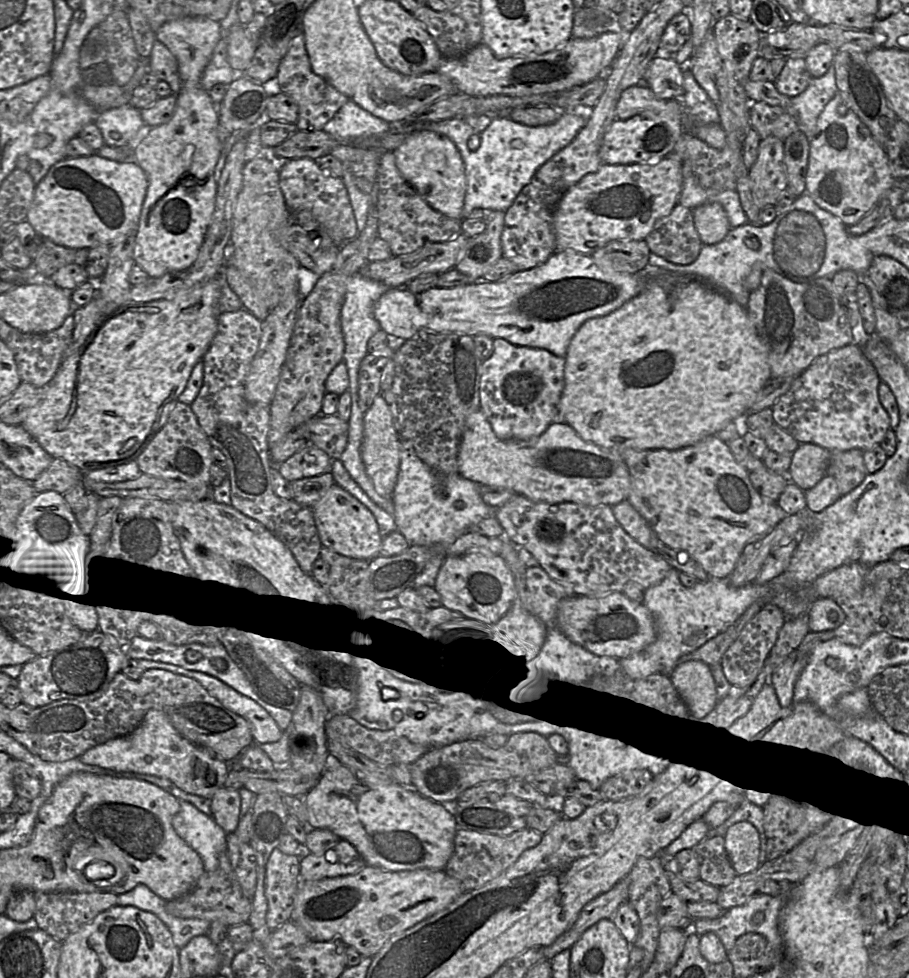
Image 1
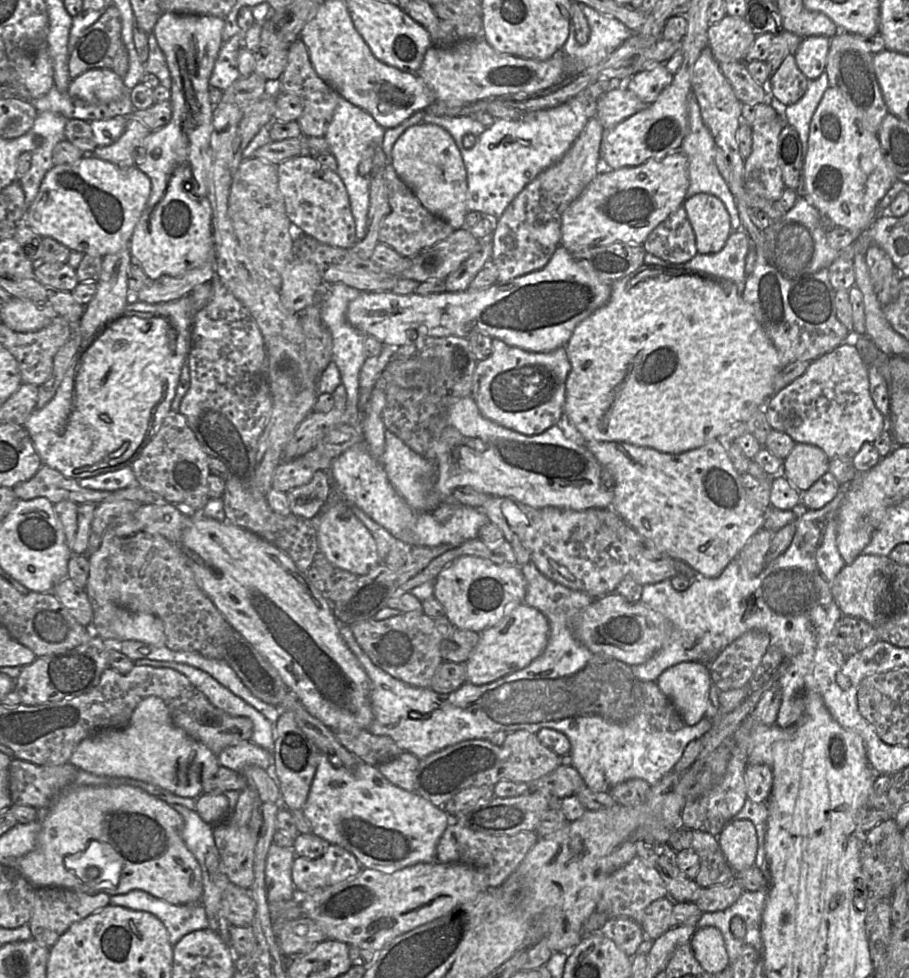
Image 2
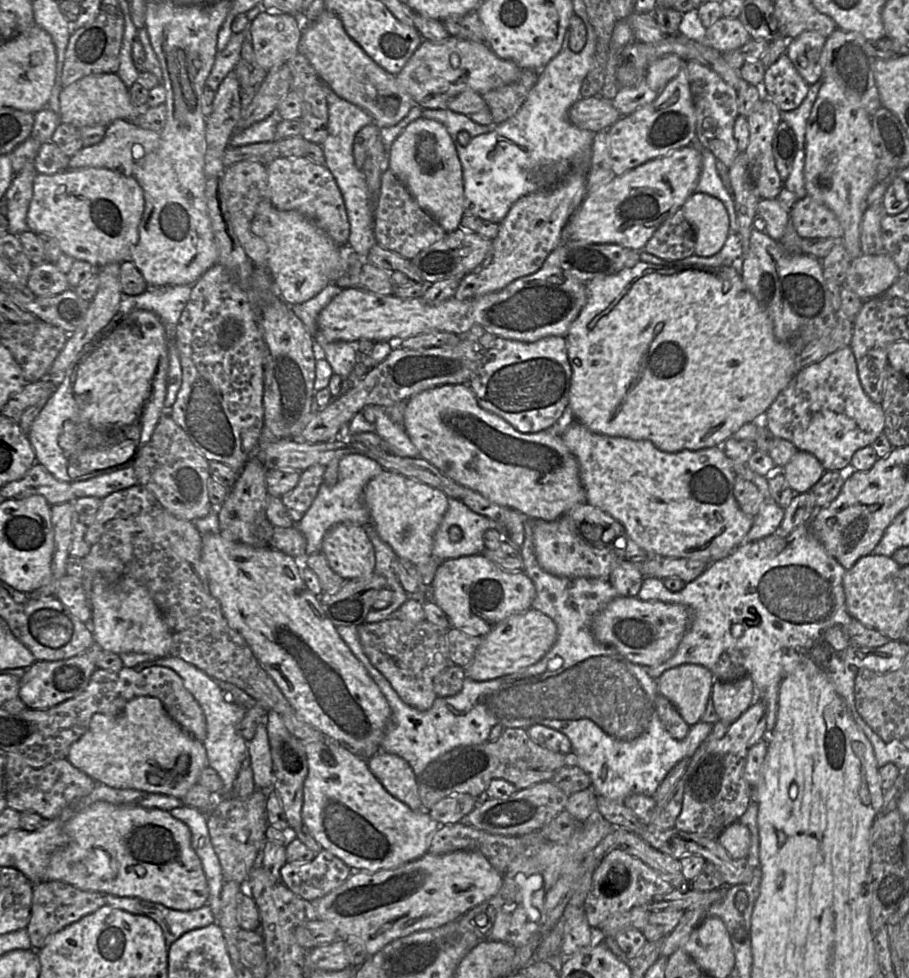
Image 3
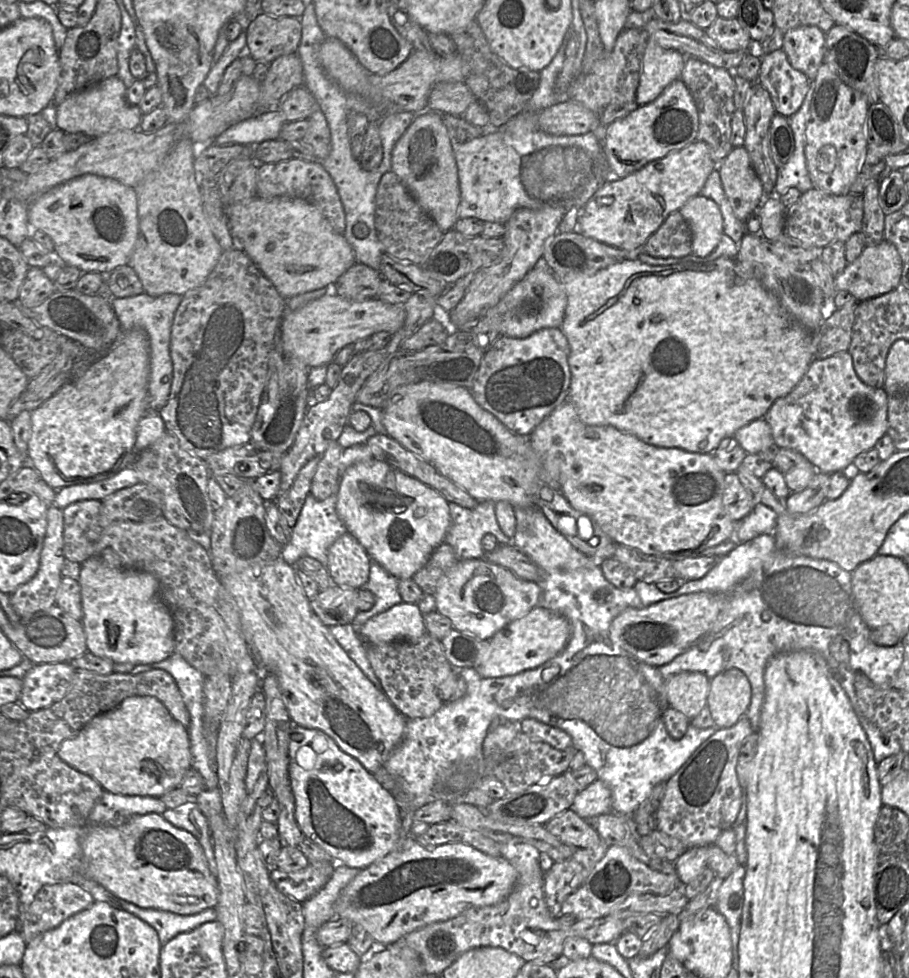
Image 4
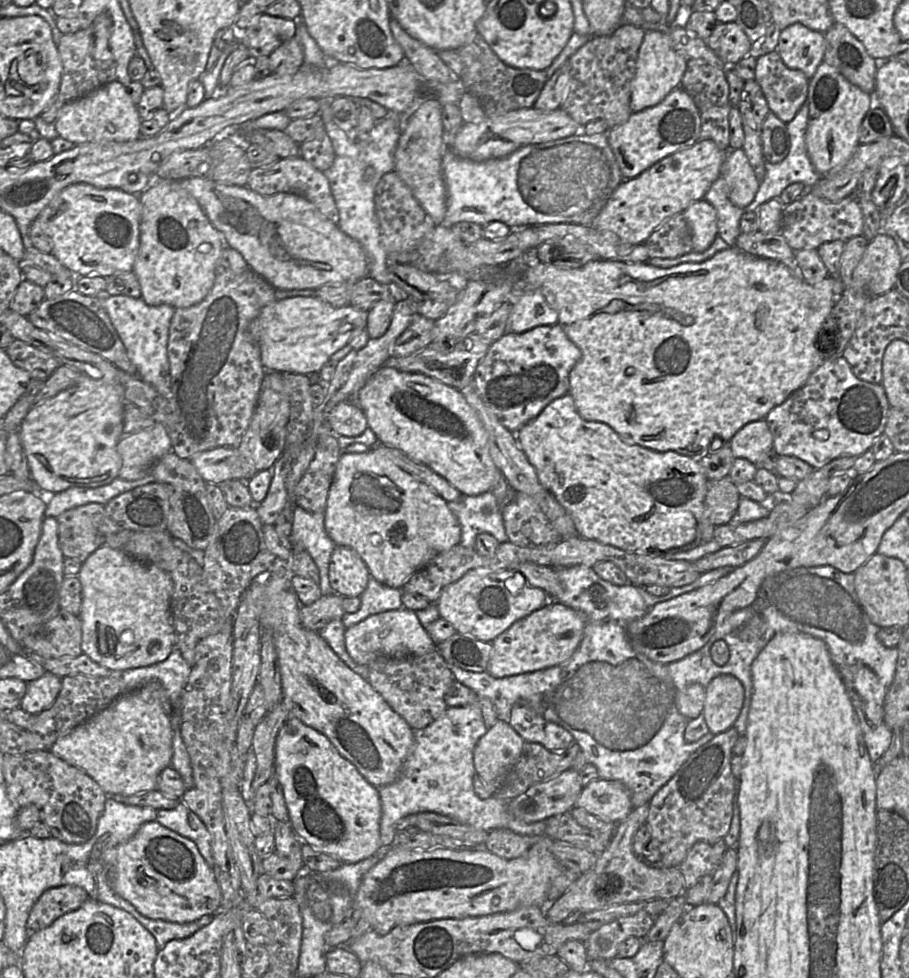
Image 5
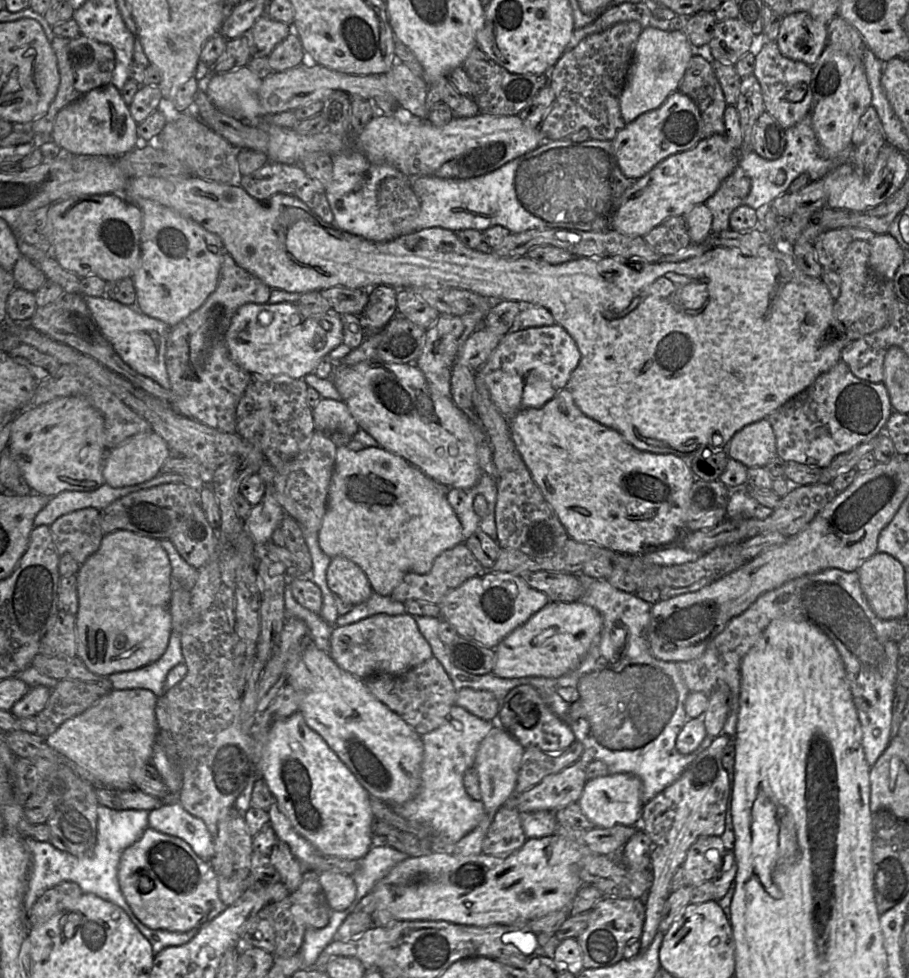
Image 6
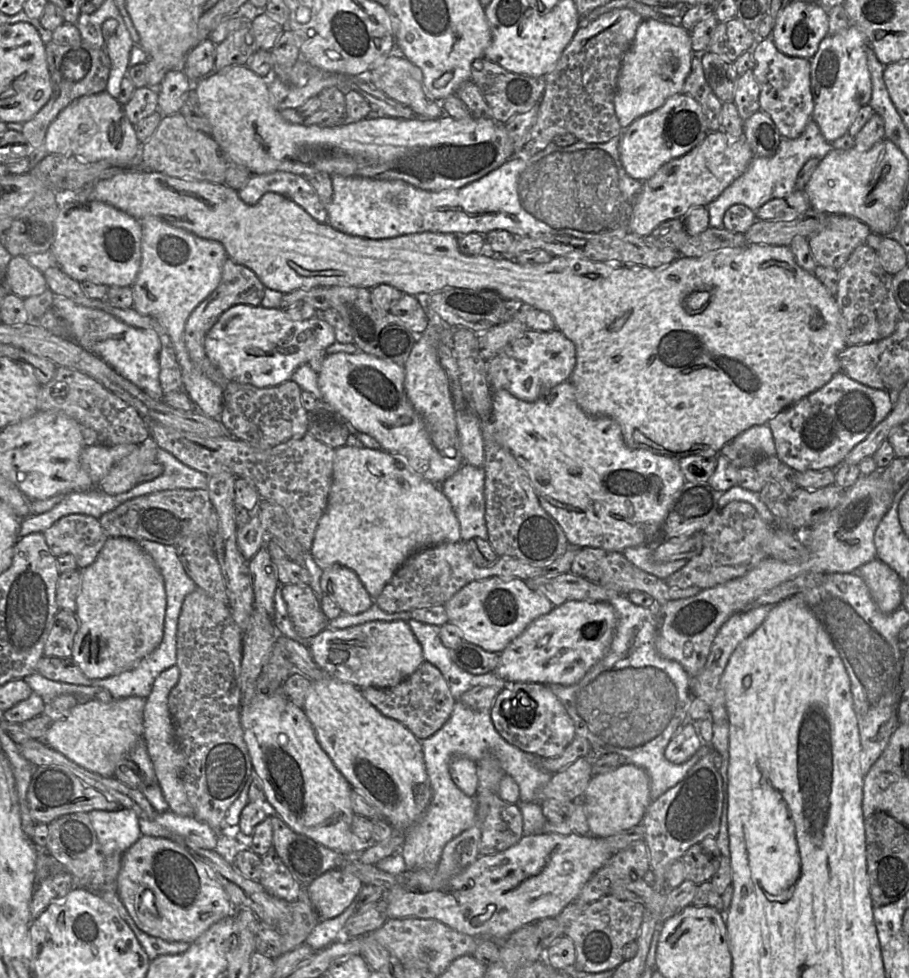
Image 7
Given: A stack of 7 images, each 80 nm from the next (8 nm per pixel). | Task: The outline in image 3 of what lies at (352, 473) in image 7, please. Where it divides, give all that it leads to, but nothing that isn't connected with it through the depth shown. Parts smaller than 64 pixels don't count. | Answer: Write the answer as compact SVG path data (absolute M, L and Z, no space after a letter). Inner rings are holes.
M384 470L365 485L363 502L378 536L399 558L415 566L429 561L434 534L448 507L448 497L443 491Z

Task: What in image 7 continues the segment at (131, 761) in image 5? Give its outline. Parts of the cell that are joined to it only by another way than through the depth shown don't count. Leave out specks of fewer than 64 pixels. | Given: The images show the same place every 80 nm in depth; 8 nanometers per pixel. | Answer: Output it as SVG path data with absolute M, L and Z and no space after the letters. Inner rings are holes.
M130 696L108 703L92 699L78 704L67 717L51 724L44 742L78 766L103 777L114 777L119 762L142 738L145 703L145 698Z

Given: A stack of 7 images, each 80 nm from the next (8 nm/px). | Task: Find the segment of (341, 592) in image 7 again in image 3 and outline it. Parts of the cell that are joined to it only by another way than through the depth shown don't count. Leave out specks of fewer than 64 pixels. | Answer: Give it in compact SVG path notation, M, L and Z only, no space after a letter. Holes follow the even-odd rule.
M333 526L323 538L321 552L330 568L344 580L367 577L374 572L374 547L363 526Z

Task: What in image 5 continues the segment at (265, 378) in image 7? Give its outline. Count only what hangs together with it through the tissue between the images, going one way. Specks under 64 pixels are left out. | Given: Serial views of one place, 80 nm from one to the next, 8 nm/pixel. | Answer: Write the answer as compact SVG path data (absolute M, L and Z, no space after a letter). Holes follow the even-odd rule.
M316 296L295 297L272 302L263 307L250 324L250 333L258 342L261 362L267 372L290 372L303 375L317 374L330 357L348 344L350 339L366 329L368 311L357 310L351 305L335 308Z

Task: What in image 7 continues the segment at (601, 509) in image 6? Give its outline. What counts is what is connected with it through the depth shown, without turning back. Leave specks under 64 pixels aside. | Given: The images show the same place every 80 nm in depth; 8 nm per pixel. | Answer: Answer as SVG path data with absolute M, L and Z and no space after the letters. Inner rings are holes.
M570 381L534 402L520 400L506 390L492 391L492 400L493 418L504 444L529 477L541 507L563 530L569 546L622 553L627 548L665 542L661 528L676 494L686 483L677 459L630 448L615 420L588 415L580 408Z

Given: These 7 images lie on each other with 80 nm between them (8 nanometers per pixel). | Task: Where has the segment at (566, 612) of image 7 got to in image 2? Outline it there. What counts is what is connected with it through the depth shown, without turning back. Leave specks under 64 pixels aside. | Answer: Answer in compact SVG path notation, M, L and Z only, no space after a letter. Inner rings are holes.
M525 601L513 607L499 623L478 633L479 640L464 663L467 681L475 685L486 684L525 668L542 654L549 632L549 622L540 611Z

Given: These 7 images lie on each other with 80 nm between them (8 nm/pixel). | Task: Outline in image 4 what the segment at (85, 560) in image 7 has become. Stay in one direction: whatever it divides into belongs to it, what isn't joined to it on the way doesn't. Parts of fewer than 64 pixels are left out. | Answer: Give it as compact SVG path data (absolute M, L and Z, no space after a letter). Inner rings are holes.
M91 499L74 502L63 509L63 553L65 559L82 564L93 556L94 543L87 539L86 532L99 515L101 507L101 501Z

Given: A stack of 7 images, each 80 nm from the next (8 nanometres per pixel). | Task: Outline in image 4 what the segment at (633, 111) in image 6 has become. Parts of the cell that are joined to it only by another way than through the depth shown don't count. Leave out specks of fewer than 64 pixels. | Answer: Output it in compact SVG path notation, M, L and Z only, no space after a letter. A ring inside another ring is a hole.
M647 41L635 102L638 106L654 101L673 81L680 79L686 57L676 50L665 49Z

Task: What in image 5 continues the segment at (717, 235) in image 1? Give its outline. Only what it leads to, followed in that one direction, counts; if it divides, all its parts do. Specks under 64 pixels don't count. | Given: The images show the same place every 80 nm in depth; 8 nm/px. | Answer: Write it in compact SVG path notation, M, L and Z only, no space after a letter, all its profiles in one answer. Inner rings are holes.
M701 199L689 205L682 214L691 232L693 251L708 249L718 234L715 208Z

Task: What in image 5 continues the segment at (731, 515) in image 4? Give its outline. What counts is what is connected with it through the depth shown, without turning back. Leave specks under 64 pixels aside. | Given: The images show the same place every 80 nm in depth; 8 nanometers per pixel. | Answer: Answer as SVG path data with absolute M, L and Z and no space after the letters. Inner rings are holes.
M728 475L717 480L708 480L704 504L710 522L715 526L730 522L740 498L737 485Z

